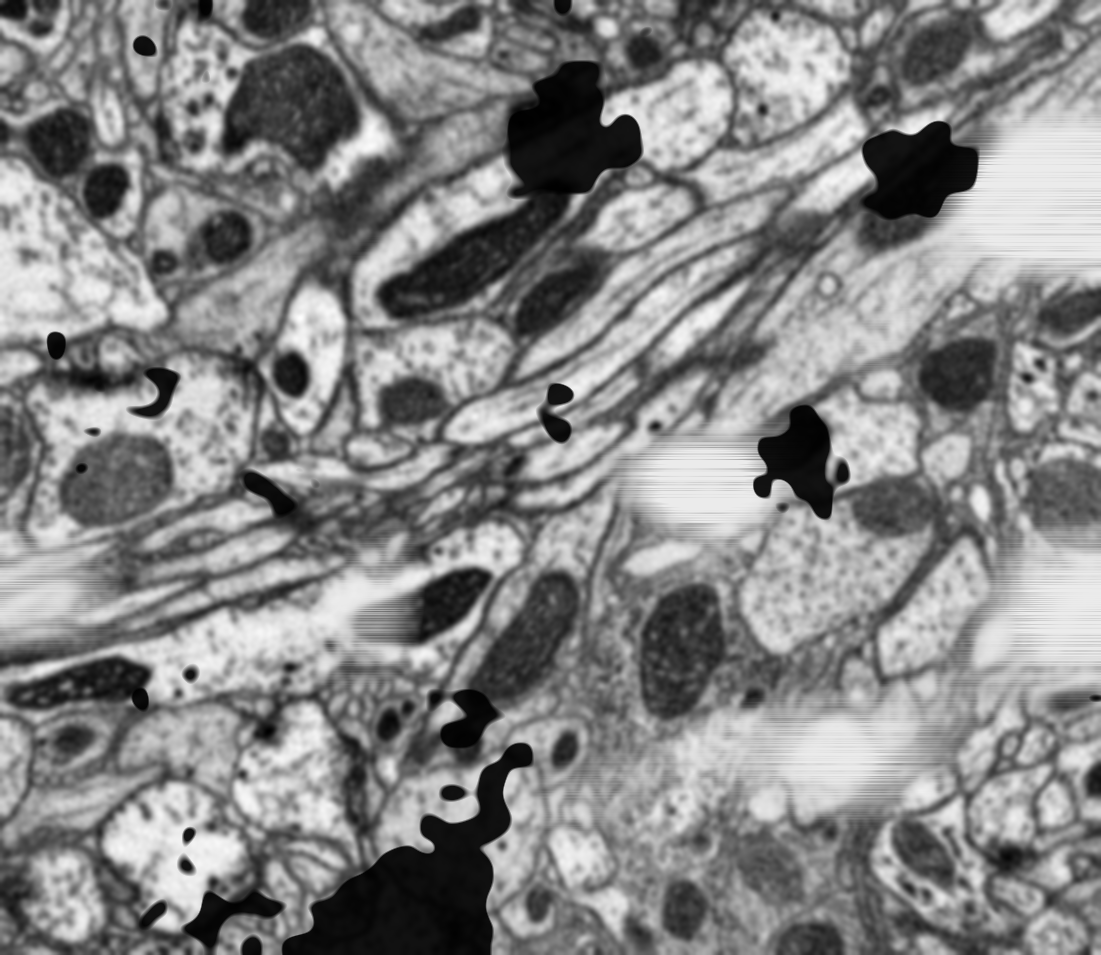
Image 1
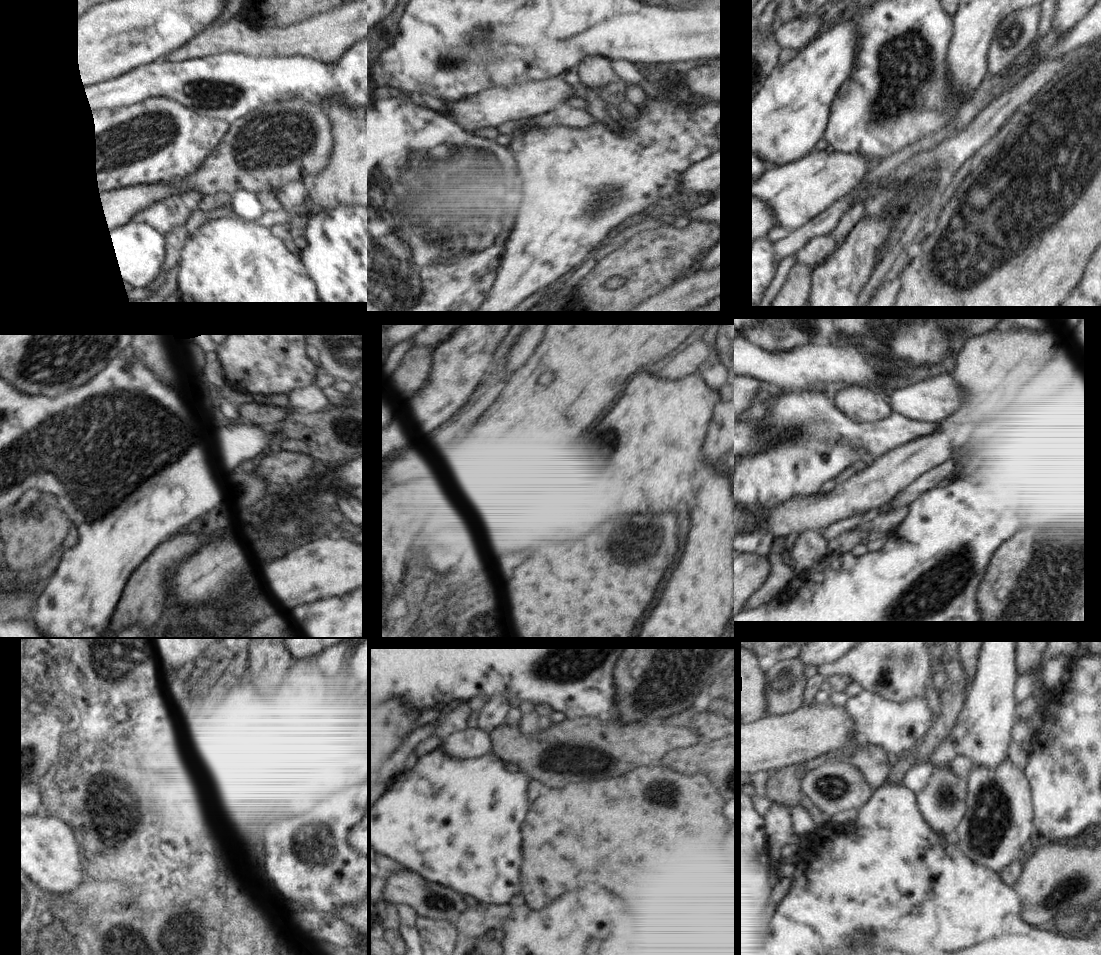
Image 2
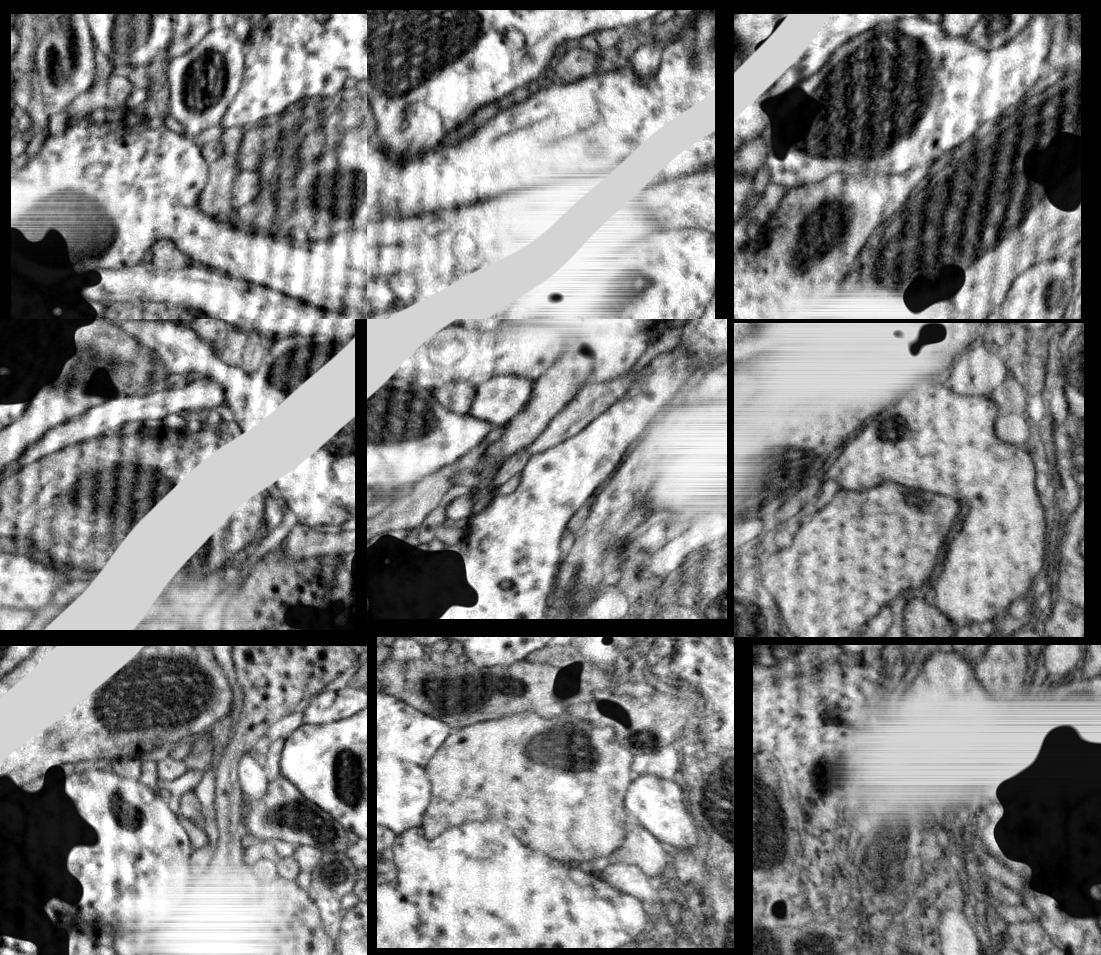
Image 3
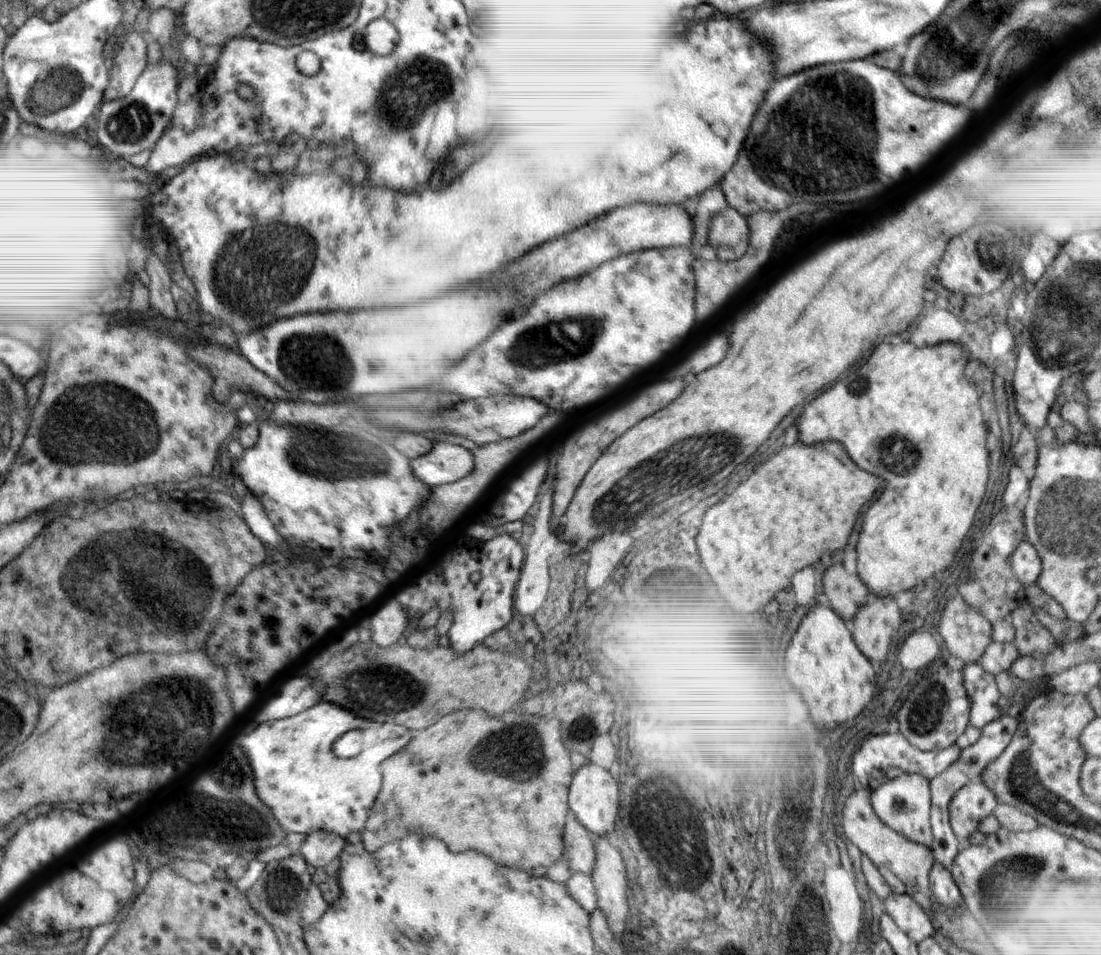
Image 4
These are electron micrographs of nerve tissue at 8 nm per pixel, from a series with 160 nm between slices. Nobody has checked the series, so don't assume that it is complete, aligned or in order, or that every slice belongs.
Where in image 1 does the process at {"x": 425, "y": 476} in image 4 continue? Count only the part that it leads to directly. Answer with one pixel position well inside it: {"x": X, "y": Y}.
{"x": 487, "y": 420}

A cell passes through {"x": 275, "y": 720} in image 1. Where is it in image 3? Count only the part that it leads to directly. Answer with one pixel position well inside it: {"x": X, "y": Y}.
{"x": 360, "y": 769}

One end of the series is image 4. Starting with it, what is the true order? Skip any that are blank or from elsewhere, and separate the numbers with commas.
4, 3, 2, 1

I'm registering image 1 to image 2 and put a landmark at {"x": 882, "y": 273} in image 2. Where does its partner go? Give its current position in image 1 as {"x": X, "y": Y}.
{"x": 764, "y": 274}

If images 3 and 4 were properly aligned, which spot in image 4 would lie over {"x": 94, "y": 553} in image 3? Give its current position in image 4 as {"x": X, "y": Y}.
{"x": 104, "y": 648}

